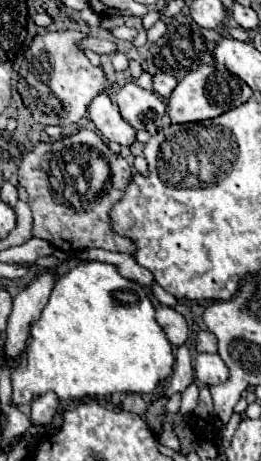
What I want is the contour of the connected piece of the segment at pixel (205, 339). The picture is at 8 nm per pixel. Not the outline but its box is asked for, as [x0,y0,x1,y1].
[197,331,217,353]

